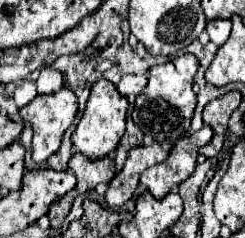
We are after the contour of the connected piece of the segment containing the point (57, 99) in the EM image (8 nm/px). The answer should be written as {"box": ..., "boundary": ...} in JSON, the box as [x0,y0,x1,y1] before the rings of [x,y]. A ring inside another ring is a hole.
{"box":[20,87,78,163],"boundary":[[[62,87],[52,95],[38,95],[20,109],[20,117],[34,129],[32,159],[36,163],[46,161],[60,149],[62,135],[72,125],[76,113],[78,99],[68,87]]]}

